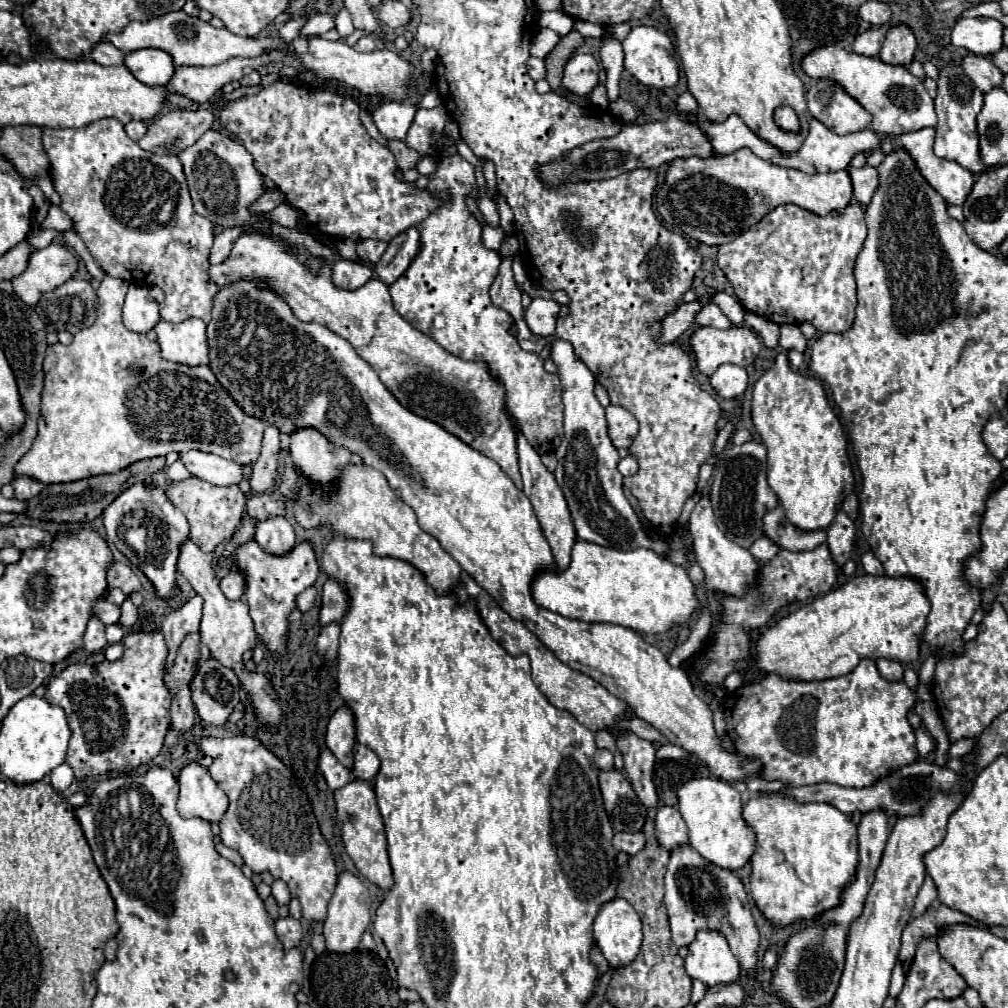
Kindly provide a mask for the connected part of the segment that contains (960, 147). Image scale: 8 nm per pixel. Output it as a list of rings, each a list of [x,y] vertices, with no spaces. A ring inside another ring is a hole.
[[[947,61],[939,69],[937,79],[937,97],[935,97],[935,111],[937,111],[937,135],[935,135],[935,155],[941,159],[957,161],[959,165],[967,167],[973,173],[979,173],[985,169],[985,165],[979,161],[979,135],[975,117],[979,115],[983,107],[983,93],[975,87],[975,83],[963,73],[961,61]]]

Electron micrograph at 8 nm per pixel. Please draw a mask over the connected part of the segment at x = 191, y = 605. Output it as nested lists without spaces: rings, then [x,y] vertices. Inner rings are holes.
[[[195,595],[179,611],[173,611],[171,615],[167,615],[163,619],[163,623],[159,625],[159,631],[165,635],[167,647],[171,651],[167,655],[167,663],[171,663],[175,659],[175,653],[177,653],[181,641],[185,639],[185,635],[189,635],[189,633],[199,629],[201,605],[203,605],[203,599],[199,595]]]

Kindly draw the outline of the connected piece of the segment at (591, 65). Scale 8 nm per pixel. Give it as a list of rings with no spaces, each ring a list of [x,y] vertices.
[[[575,53],[565,65],[563,73],[563,85],[577,95],[591,95],[591,91],[597,85],[597,73],[599,73],[599,63],[595,61],[593,55],[583,55]]]

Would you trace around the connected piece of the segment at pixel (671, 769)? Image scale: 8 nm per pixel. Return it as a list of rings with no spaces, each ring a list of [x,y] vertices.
[[[695,755],[681,761],[657,761],[655,781],[659,779],[659,801],[663,805],[677,805],[679,785],[691,781],[691,777],[709,777],[711,771]]]

